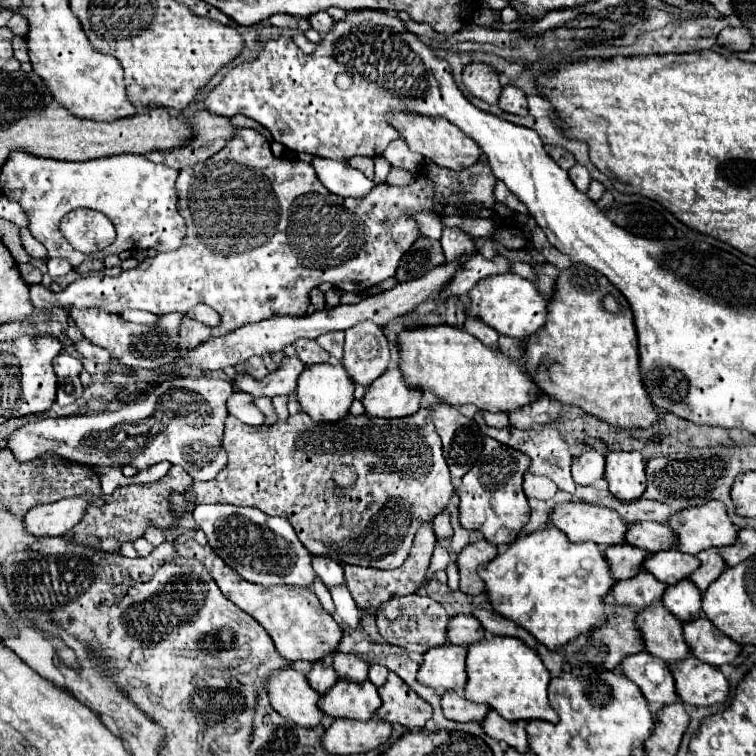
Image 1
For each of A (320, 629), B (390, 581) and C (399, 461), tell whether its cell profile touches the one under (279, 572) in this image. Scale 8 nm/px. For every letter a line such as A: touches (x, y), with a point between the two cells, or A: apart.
A: touches (245, 579)
B: apart
C: touches (265, 514)

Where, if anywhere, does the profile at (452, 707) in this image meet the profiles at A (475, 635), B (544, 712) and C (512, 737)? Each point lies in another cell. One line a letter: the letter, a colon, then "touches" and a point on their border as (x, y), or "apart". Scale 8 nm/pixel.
A: apart
B: touches (475, 702)
C: touches (485, 715)

